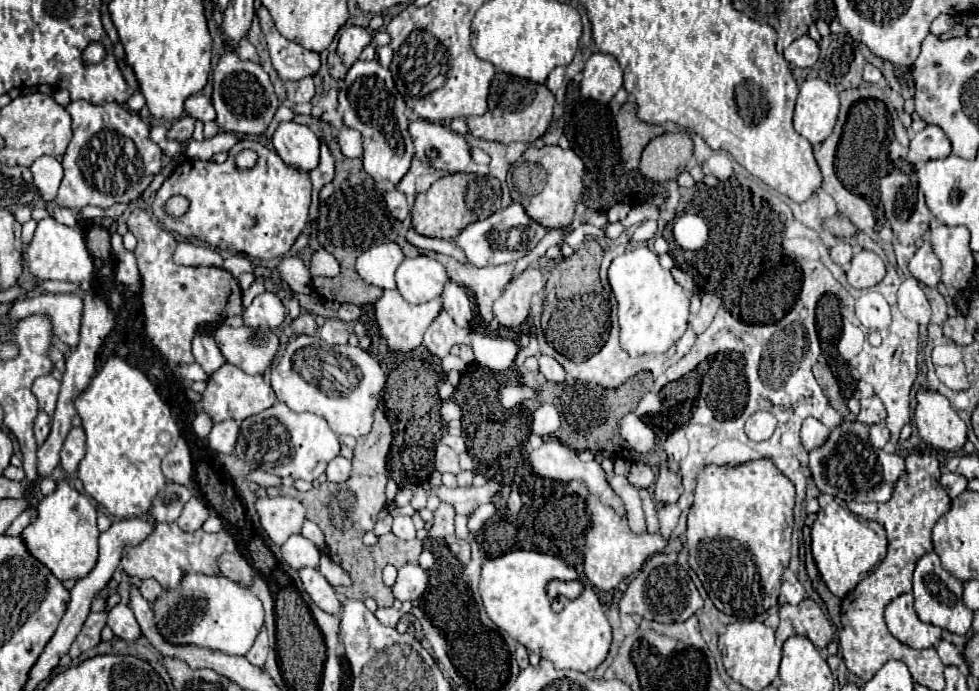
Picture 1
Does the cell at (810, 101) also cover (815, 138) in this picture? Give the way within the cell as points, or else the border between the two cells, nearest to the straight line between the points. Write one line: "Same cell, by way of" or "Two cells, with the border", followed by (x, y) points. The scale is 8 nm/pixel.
Same cell, by way of (817, 120)

